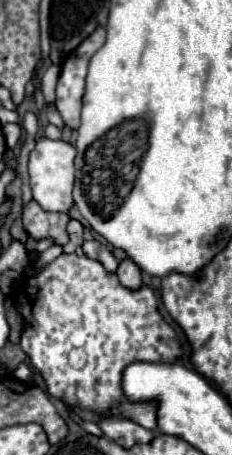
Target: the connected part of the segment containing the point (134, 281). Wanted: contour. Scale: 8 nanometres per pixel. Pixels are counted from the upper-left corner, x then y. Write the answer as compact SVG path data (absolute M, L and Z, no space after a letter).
M123 260L117 268L117 278L119 282L129 288L129 290L137 290L141 288L141 270L137 268L137 264L133 260Z

